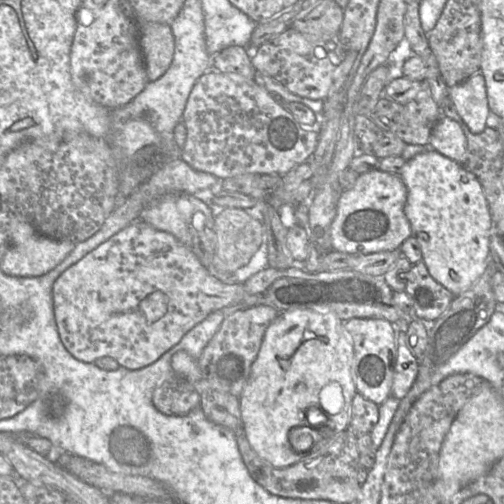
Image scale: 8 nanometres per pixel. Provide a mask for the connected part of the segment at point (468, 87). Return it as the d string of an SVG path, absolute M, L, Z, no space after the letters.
M481 72L448 87L448 96L472 133L479 134L485 130L490 108L485 79Z

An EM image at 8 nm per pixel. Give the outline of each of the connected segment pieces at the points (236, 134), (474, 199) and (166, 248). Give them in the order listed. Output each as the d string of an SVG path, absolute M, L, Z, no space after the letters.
M212 69L195 83L188 97L182 121L187 129L187 138L180 158L193 169L209 173L219 180L242 174L285 175L307 161L318 144L318 129L302 126L255 80L238 81Z
M432 148L407 161L400 172L407 188L404 213L432 278L454 297L469 290L490 258L493 221L479 179Z
M136 220L86 254L78 262L67 268L52 286L53 312L57 331L61 342L67 351L77 360L94 363L99 358L111 357L121 367L129 370L141 369L159 359L171 347L176 345L182 337L193 327L202 322L209 314L217 310L244 308L241 303L244 297L244 287L241 283L224 284L204 267L191 247L179 242L172 234L158 230L151 225Z

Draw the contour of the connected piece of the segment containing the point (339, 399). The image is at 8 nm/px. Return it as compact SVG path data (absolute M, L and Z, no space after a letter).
M309 309L280 312L268 326L254 360L250 375L240 396L242 430L252 449L264 460L277 468L294 465L313 454L297 453L289 442L289 432L296 427L327 427L334 435L347 430L350 422L351 404L357 394L351 373L354 349L344 323L334 313Z

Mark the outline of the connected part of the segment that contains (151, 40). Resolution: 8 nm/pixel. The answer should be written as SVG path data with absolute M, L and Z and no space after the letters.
M138 22L139 45L149 81L162 77L175 53L175 38L170 24Z

